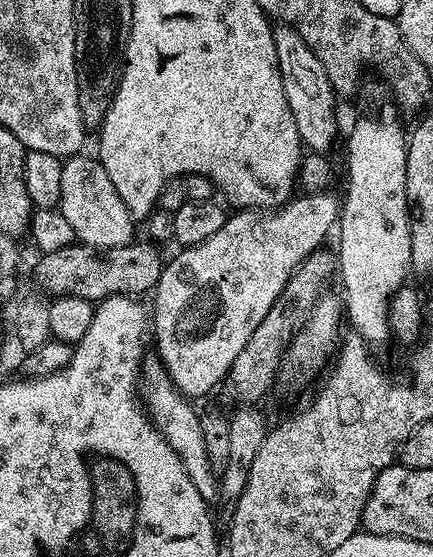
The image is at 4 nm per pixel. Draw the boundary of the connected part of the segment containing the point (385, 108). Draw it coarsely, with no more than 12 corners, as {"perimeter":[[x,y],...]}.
{"perimeter":[[394,100],[347,137],[337,277],[350,328],[392,340],[411,273],[407,138]]}

